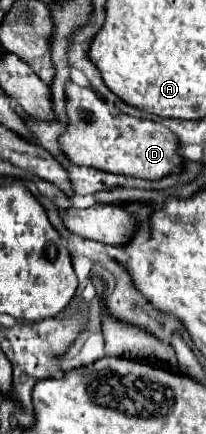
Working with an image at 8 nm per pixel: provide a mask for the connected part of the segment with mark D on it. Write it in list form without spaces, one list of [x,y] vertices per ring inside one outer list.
[[[75,82],[65,84],[65,96],[69,124],[59,136],[59,146],[73,164],[151,180],[179,172],[183,158],[177,154],[179,140],[171,130],[147,118],[135,118],[121,112],[113,116],[111,106],[105,100],[99,100],[93,90],[77,86]]]

